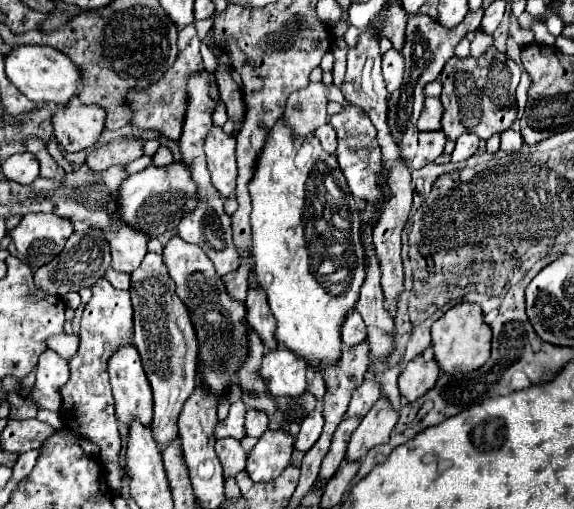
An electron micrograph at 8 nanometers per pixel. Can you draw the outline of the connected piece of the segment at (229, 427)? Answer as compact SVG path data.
M237 384L231 386L231 408L225 420L221 420L215 428L215 438L237 438L241 440L245 436L245 404L242 401L243 392Z

